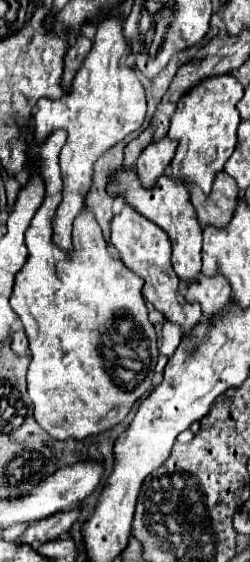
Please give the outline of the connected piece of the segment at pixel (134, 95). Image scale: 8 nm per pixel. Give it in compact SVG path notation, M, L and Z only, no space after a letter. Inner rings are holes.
M108 18L98 24L90 54L74 78L74 88L60 100L40 100L34 112L34 142L44 144L56 130L66 130L68 140L60 152L64 196L52 220L52 240L66 254L72 254L72 224L74 218L86 208L86 198L94 180L94 164L114 144L122 142L128 134L140 130L146 116L144 88L132 68L126 66L130 48L122 36L118 20Z

